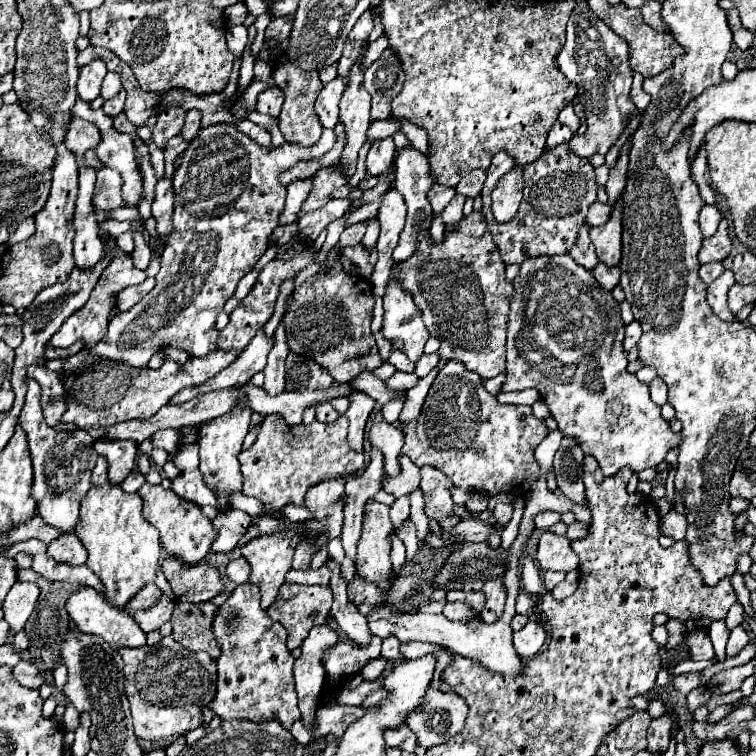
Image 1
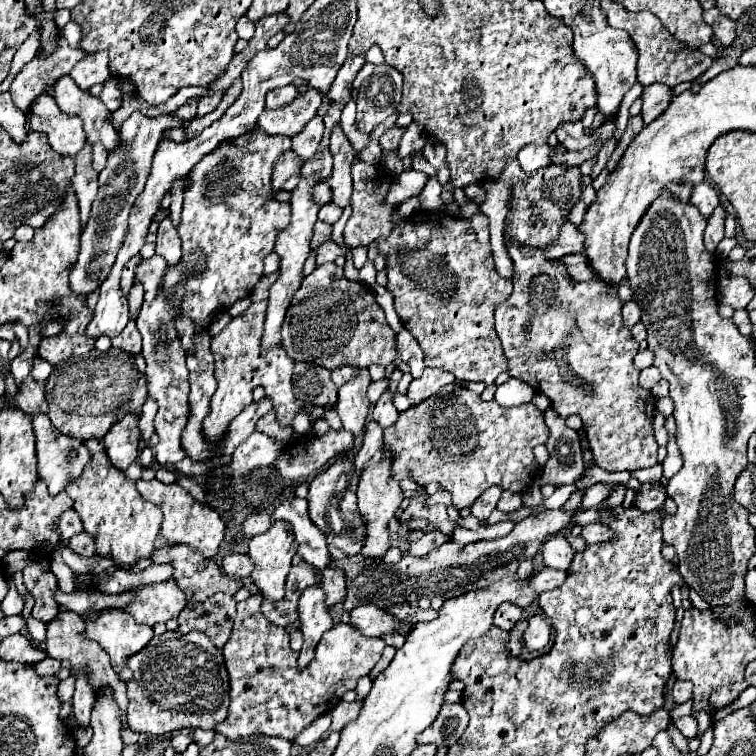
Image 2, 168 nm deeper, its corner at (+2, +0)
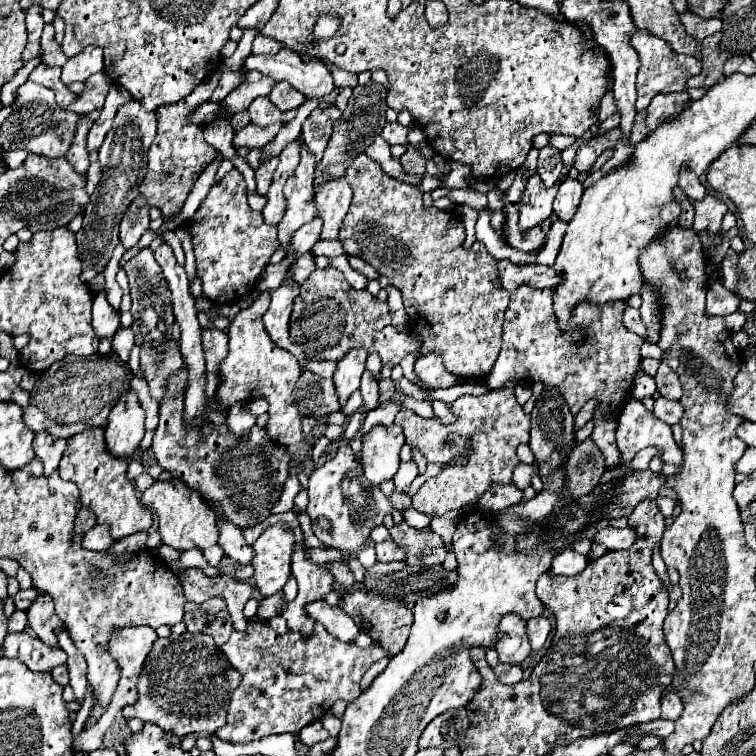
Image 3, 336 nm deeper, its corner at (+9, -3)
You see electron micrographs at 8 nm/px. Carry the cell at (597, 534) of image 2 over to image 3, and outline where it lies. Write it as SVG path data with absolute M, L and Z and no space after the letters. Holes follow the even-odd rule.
M605 526L605 528L597 530L595 536L593 536L593 542L603 544L609 550L625 550L625 548L629 548L633 544L633 540L635 540L635 534L633 534L633 530L629 526L627 528Z

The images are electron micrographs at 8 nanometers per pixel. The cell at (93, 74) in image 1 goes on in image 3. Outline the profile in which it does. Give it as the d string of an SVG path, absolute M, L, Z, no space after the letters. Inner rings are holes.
M87 46L83 52L67 60L67 64L63 66L61 80L63 84L85 82L91 74L101 70L103 70L103 50L99 50L99 46Z

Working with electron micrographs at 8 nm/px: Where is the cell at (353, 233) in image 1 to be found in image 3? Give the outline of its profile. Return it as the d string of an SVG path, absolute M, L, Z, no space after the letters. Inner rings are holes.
M305 252L305 254L301 254L297 260L295 260L295 264L293 264L295 268L293 268L293 276L297 278L297 282L299 284L303 284L305 280L307 280L307 276L317 268L315 266L315 256L311 254L311 252Z

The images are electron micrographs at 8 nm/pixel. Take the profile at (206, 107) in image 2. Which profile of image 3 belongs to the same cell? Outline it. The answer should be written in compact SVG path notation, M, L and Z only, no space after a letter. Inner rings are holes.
M243 68L239 72L225 72L219 80L219 86L215 88L215 94L211 96L213 102L221 102L233 88L237 88L243 80Z

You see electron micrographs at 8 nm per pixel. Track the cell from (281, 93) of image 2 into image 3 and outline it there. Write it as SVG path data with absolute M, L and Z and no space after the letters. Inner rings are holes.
M277 82L269 94L269 100L279 108L279 110L291 110L299 108L307 98L299 94L291 84L287 82Z

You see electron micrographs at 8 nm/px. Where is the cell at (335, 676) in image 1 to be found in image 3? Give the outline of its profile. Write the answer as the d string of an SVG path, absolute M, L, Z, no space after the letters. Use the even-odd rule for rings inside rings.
M247 622L247 630L233 630L231 638L221 646L223 654L243 674L243 682L231 696L227 724L217 736L231 744L247 744L271 734L295 734L301 728L327 714L337 700L353 702L359 694L359 680L369 666L387 656L387 650L379 646L359 648L355 642L341 642L333 638L321 624L315 626L313 638L303 640L295 632L285 636L275 634L267 622Z

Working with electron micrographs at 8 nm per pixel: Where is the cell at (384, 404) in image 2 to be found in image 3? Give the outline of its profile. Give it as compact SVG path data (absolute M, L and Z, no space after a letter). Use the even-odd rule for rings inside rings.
M369 370L363 372L363 378L361 378L361 394L363 394L363 402L365 402L365 408L367 410L375 410L379 408L379 386L377 386L377 380L369 374Z

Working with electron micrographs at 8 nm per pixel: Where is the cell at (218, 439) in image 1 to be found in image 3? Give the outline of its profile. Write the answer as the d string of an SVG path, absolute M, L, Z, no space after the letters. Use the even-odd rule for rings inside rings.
M263 292L249 308L241 310L229 324L229 354L219 364L219 386L217 386L217 404L223 410L229 410L233 404L247 404L251 398L265 398L269 402L269 422L267 434L277 442L277 446L291 448L303 440L301 434L301 414L293 406L293 386L301 374L297 358L275 346L263 326L263 314L269 308L269 292Z

